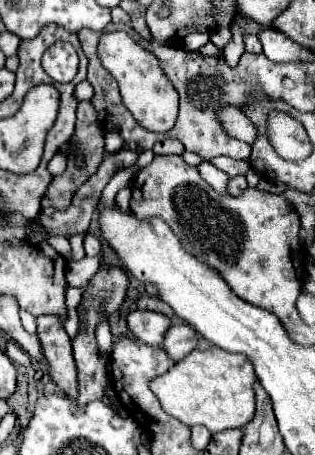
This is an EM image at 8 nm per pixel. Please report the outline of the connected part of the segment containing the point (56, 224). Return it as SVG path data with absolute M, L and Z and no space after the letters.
M122 148L114 154L104 154L102 164L98 166L98 172L88 178L88 182L80 188L80 192L74 196L70 208L64 212L54 212L52 216L40 216L40 224L46 228L48 234L56 236L68 236L68 234L82 234L88 230L92 214L96 210L98 196L102 188L108 184L108 180L114 176L114 172L120 166L134 166L138 160L140 152Z

